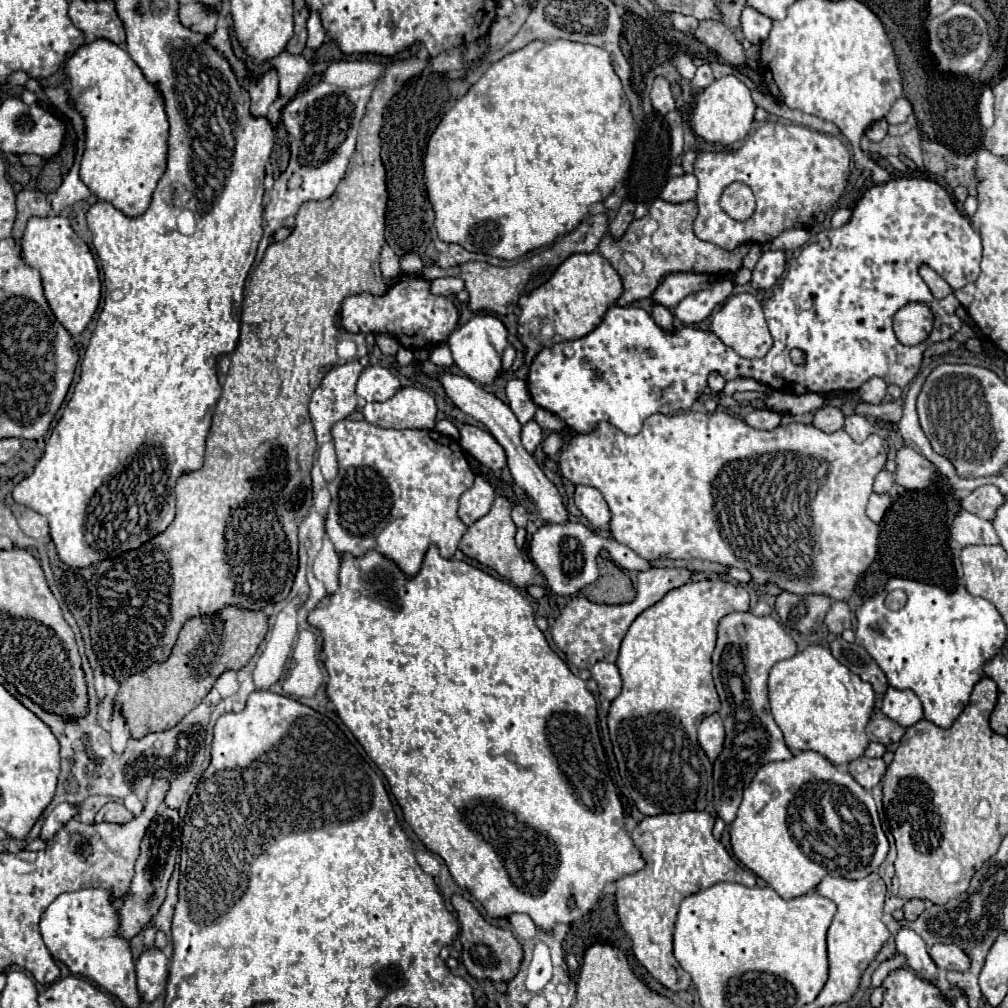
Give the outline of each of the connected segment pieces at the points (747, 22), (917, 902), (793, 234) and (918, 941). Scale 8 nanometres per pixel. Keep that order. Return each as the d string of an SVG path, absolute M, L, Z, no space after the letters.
M744 7L744 11L742 11L742 33L750 43L760 45L768 37L770 29L772 29L770 17L758 13L752 7Z
M908 899L908 901L904 903L902 911L904 911L904 917L906 917L908 921L914 921L914 919L924 911L924 901L922 901L922 899Z
M794 228L784 231L780 237L772 241L772 249L784 249L784 251L796 251L809 240L809 231L803 228Z
M902 927L896 935L896 949L898 953L904 953L908 957L908 965L916 971L918 977L934 983L938 977L938 967L932 961L932 957L928 955L926 943L922 941L922 937L906 927Z

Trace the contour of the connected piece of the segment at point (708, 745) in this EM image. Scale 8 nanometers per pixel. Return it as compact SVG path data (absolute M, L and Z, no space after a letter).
M718 713L704 717L704 721L698 727L698 743L702 745L710 761L718 757L718 753L722 751L722 743L724 743L724 725Z

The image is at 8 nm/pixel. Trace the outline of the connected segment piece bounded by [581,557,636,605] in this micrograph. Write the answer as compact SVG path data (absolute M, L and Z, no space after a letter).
M598 557L598 569L600 569L598 581L584 587L581 591L586 595L586 599L594 603L612 605L612 603L628 603L636 597L630 577L620 567L616 567L610 559Z

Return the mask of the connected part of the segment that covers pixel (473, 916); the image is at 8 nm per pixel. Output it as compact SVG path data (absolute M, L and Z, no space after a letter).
M452 895L452 907L458 913L460 921L460 943L462 943L462 963L468 973L476 979L492 979L492 981L508 981L508 977L516 975L516 969L522 961L522 947L514 939L510 931L500 929L498 925L488 923L480 911L462 895Z

